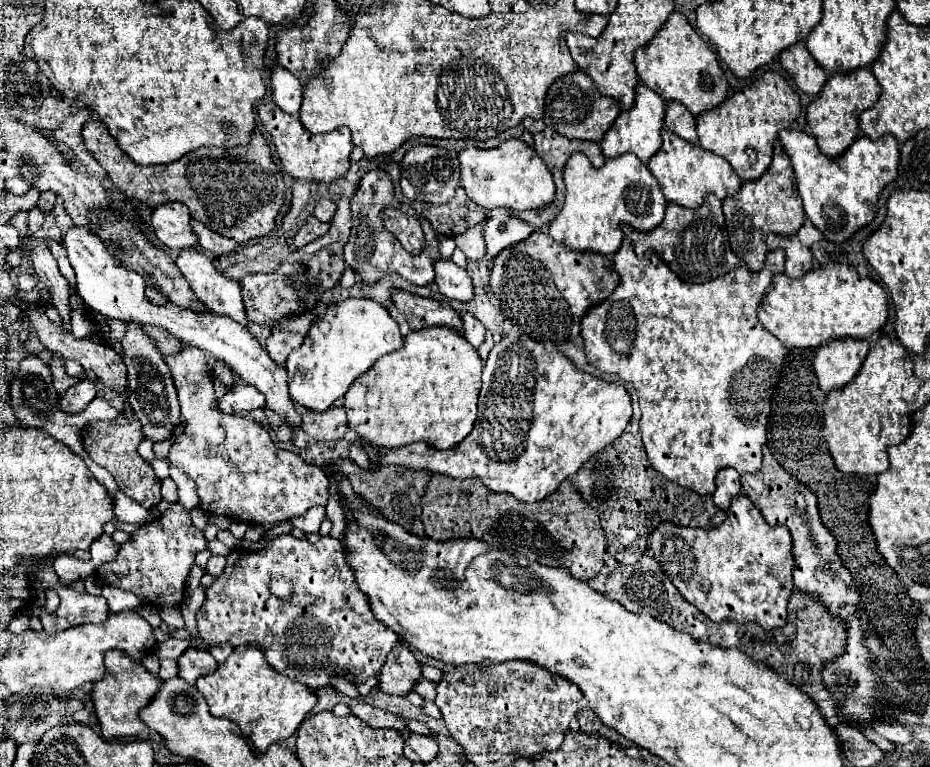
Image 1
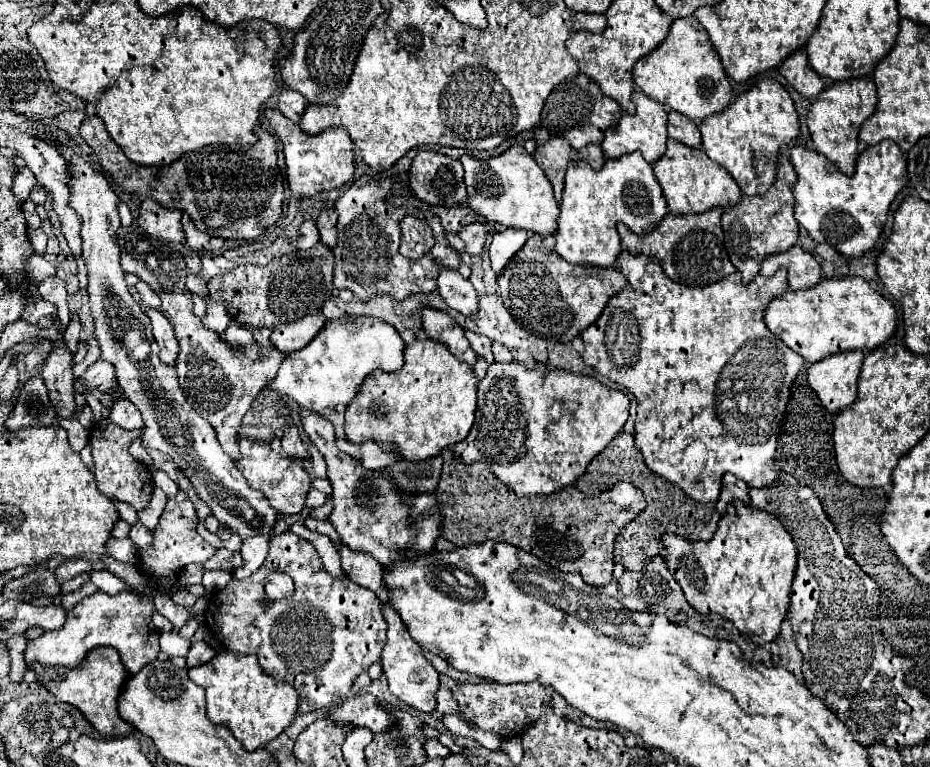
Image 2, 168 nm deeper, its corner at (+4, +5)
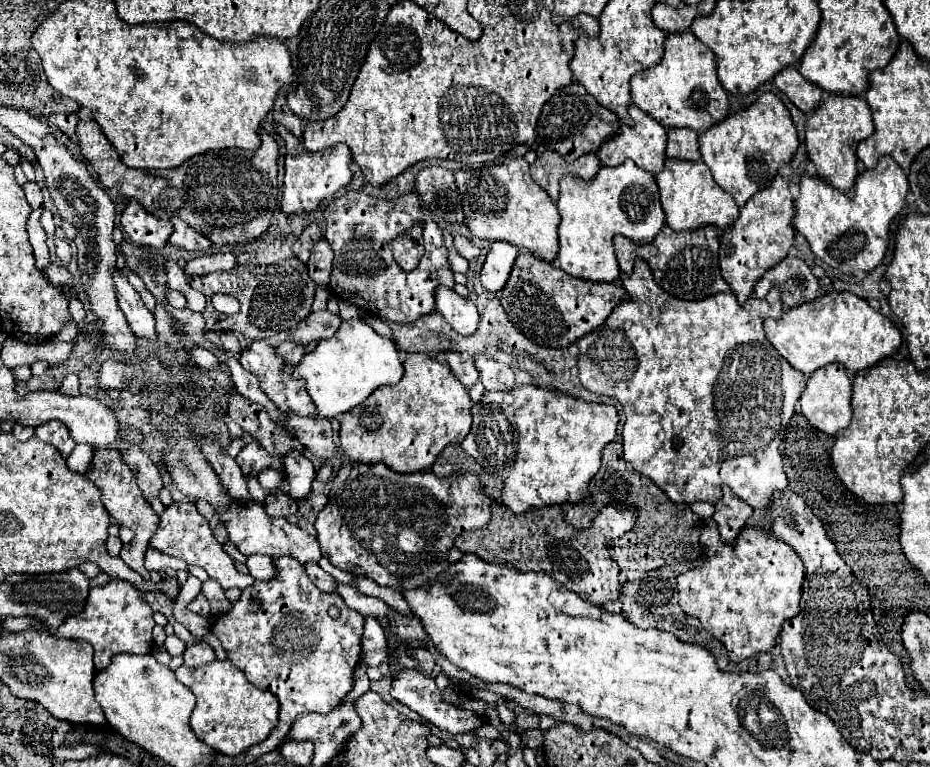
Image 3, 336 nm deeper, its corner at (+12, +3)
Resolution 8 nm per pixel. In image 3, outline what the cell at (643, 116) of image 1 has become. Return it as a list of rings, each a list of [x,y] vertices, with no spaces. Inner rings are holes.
[[[634,103],[628,107],[628,113],[634,119],[634,125],[632,127],[620,125],[620,129],[600,145],[598,157],[600,157],[602,165],[610,165],[610,167],[620,165],[626,159],[632,159],[644,171],[658,173],[662,169],[662,165],[664,165],[664,159],[666,159],[666,155],[664,155],[664,149],[666,149],[666,129],[656,119],[652,119],[646,111],[638,109]]]

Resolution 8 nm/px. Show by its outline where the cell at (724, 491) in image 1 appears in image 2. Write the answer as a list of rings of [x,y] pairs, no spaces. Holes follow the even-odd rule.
[[[726,473],[722,479],[722,493],[716,503],[716,509],[720,515],[726,513],[726,507],[730,505],[730,501],[742,501],[744,505],[750,505],[750,495],[748,495],[748,485],[742,479],[738,479],[732,473]]]

